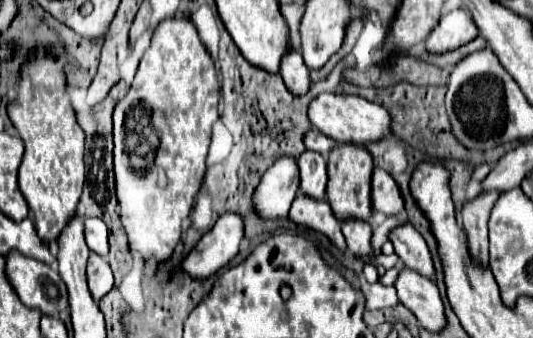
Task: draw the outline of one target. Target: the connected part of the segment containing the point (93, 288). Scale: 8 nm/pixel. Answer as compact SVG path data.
M91 253L89 255L87 281L89 281L89 291L91 291L91 295L93 295L95 301L99 301L103 295L107 295L113 289L113 273L111 273L111 267L97 253Z

